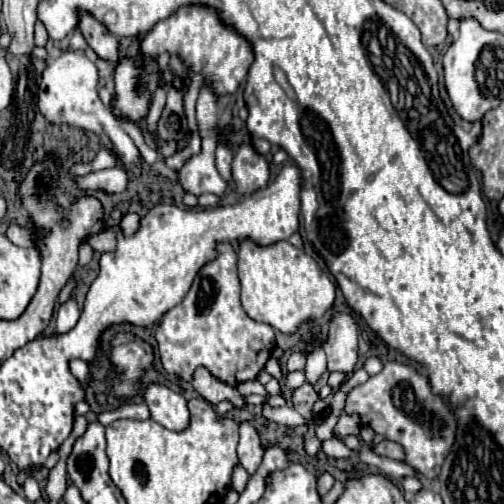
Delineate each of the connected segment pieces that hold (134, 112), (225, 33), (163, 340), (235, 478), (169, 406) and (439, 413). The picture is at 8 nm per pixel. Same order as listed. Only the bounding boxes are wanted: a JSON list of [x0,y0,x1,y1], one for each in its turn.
[[114,59,148,119],[140,5,254,95],[154,245,276,387],[232,463,248,493],[144,385,190,431],[342,363,456,479]]

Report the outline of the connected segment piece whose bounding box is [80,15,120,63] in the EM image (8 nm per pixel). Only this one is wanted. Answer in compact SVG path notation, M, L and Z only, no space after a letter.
M86 15L80 21L80 31L82 31L86 43L96 53L96 57L100 57L104 61L110 61L110 63L118 63L120 43L102 23L98 23L98 21L94 21L94 17Z

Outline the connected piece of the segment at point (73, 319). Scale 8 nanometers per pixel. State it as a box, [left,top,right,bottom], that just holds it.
[56,299,80,335]

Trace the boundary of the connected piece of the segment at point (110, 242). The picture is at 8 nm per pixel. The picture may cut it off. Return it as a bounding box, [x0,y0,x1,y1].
[88,227,114,253]

